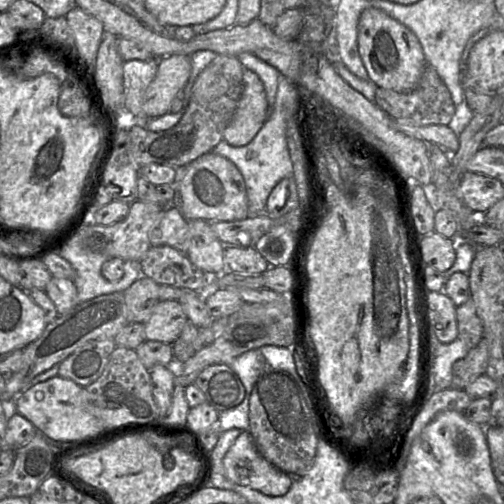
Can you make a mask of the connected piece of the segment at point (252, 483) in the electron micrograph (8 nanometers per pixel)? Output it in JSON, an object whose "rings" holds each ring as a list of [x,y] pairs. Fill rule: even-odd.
{"rings":[[[249,430],[242,431],[223,459],[225,477],[270,497],[285,495],[293,477],[275,467],[258,451]]]}

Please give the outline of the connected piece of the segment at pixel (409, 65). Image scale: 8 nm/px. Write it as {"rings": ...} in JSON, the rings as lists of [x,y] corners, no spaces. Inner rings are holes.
{"rings":[[[367,8],[359,17],[358,48],[370,80],[380,88],[409,92],[417,86],[427,65],[417,36],[377,8]]]}

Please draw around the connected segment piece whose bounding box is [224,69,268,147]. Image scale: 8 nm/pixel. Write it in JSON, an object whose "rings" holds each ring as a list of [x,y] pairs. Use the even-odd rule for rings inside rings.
{"rings":[[[249,70],[243,72],[243,92],[240,97],[235,114],[224,132],[224,139],[234,147],[249,144],[267,121],[268,101],[266,91],[259,76]]]}

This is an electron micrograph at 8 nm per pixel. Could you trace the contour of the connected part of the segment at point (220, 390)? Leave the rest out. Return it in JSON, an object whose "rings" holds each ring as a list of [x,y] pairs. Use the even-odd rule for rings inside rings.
{"rings":[[[226,364],[206,367],[194,384],[205,394],[206,402],[218,412],[238,406],[245,397],[245,387],[237,372]]]}

